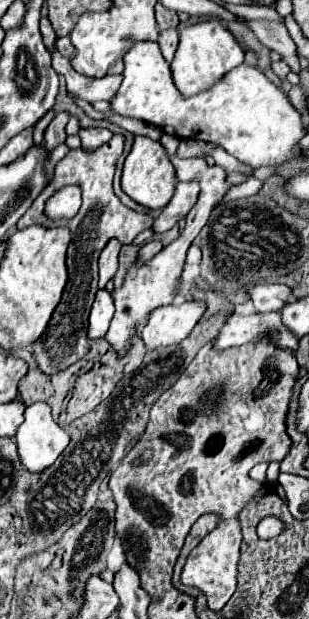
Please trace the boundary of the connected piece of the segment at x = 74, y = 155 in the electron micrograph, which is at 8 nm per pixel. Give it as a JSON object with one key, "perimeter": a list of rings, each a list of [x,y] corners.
{"perimeter":[[[113,134],[113,138],[107,144],[99,146],[95,150],[85,150],[83,146],[69,150],[69,154],[57,162],[53,182],[49,182],[49,186],[39,194],[39,198],[33,202],[33,206],[17,222],[19,230],[33,226],[33,224],[47,226],[47,218],[43,214],[43,202],[49,198],[49,194],[53,194],[55,190],[59,190],[67,184],[75,184],[83,192],[83,206],[77,212],[77,216],[71,220],[63,220],[59,224],[59,226],[69,226],[69,230],[71,230],[71,242],[69,242],[69,250],[67,250],[69,282],[65,286],[59,306],[53,312],[53,318],[51,318],[45,334],[35,342],[35,348],[33,348],[35,360],[39,362],[39,366],[45,374],[55,374],[55,372],[71,366],[73,362],[83,358],[89,350],[87,318],[89,318],[89,310],[91,310],[91,304],[97,294],[97,278],[99,278],[97,260],[99,260],[99,254],[105,248],[105,244],[111,238],[121,240],[121,244],[129,244],[137,238],[137,234],[151,228],[151,224],[155,220],[151,214],[141,214],[141,212],[127,208],[113,192],[115,164],[123,152],[123,146],[125,146],[125,136]]]}

